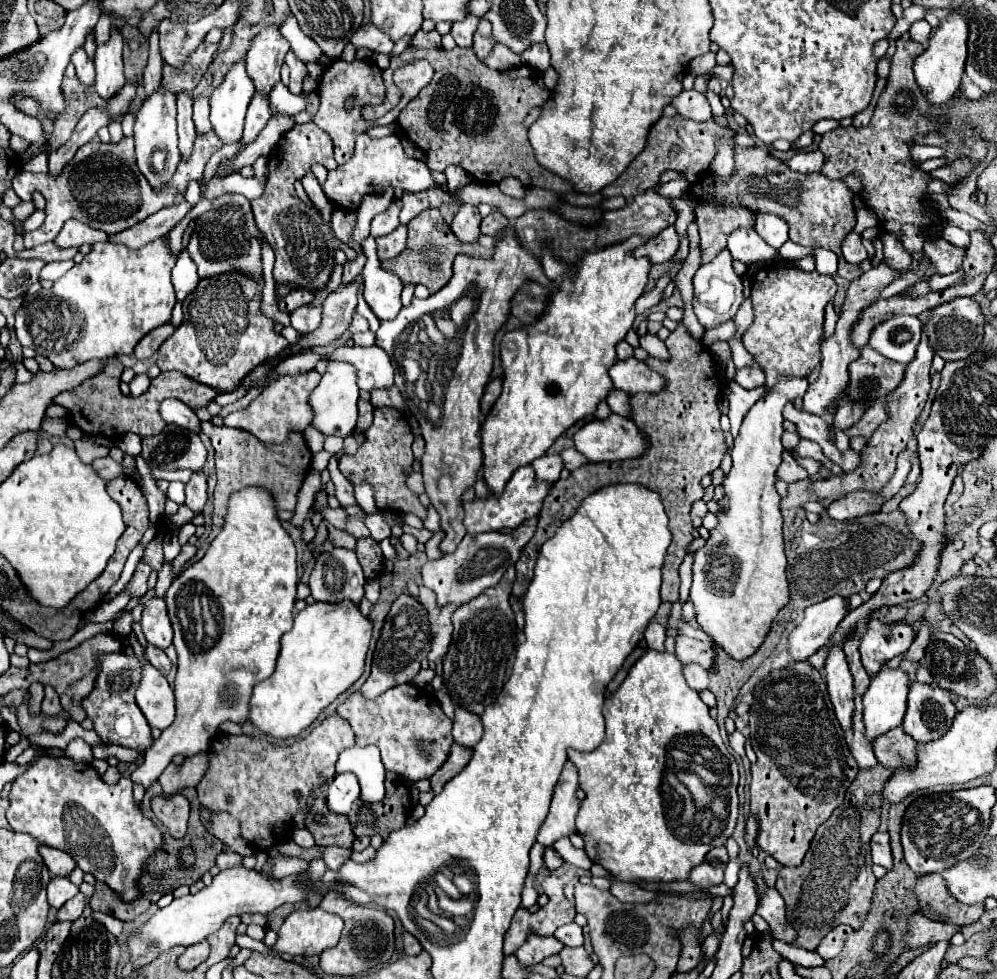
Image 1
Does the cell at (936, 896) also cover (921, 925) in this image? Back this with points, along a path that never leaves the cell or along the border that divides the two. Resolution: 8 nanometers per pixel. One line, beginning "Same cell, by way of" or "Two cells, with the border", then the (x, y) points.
Two cells, with the border (919, 911), (921, 911), (924, 915), (927, 915), (929, 918), (932, 918), (933, 920), (940, 920), (944, 923), (958, 924), (960, 927), (962, 927)

